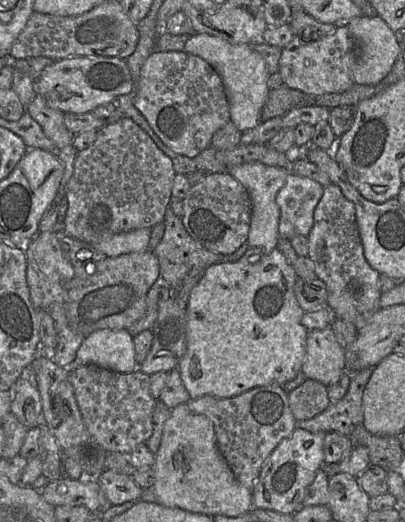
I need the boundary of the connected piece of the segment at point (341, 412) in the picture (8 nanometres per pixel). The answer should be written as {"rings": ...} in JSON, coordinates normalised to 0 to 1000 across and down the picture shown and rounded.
{"rings":[[[923,705],[869,715],[859,747],[842,766],[812,774],[770,803],[731,807],[728,822],[751,822],[768,830],[832,828],[864,839],[872,824],[896,812],[894,761]]]}

